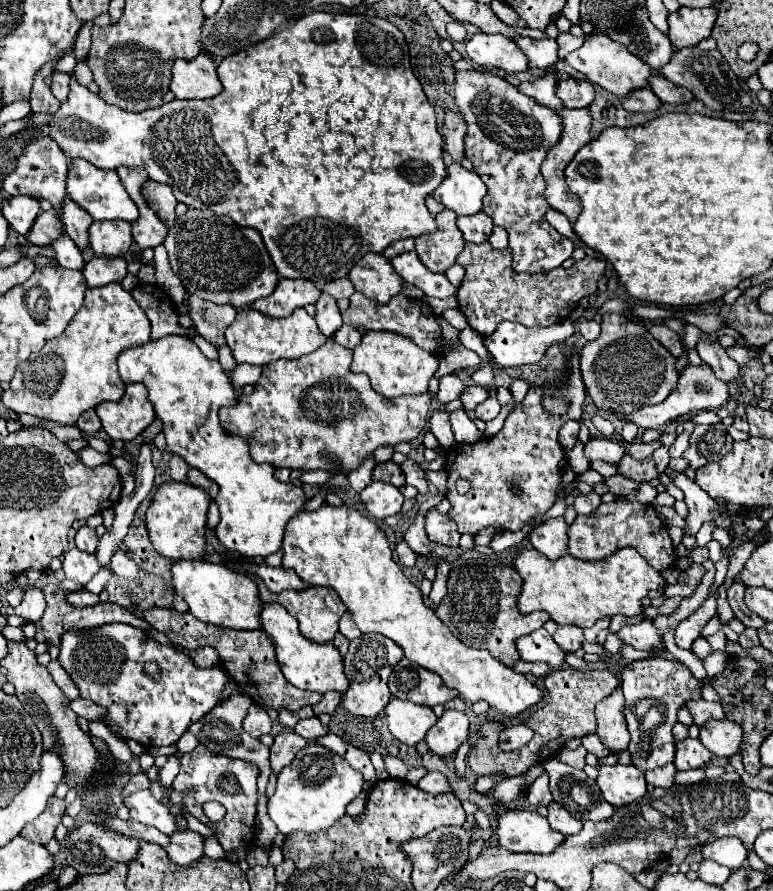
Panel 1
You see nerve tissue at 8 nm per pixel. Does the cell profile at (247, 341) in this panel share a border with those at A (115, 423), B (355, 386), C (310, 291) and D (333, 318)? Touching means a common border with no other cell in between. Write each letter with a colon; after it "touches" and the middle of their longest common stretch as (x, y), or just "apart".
A: apart
B: touches (296, 358)
C: touches (275, 316)
D: touches (319, 328)

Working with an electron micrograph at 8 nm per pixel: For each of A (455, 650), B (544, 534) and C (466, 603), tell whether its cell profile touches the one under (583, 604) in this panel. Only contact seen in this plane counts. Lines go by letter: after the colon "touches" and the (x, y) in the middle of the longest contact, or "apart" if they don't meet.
A: apart
B: touches (547, 556)
C: touches (519, 593)

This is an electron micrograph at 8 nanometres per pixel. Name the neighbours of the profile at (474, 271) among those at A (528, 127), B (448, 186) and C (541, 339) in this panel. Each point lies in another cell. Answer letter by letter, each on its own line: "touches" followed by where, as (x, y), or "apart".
A: touches (526, 271)
B: apart
C: touches (525, 325)

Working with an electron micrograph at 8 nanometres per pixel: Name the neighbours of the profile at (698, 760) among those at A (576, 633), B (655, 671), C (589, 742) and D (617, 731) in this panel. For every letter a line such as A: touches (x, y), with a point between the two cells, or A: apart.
A: apart
B: touches (674, 751)
C: apart
D: apart

